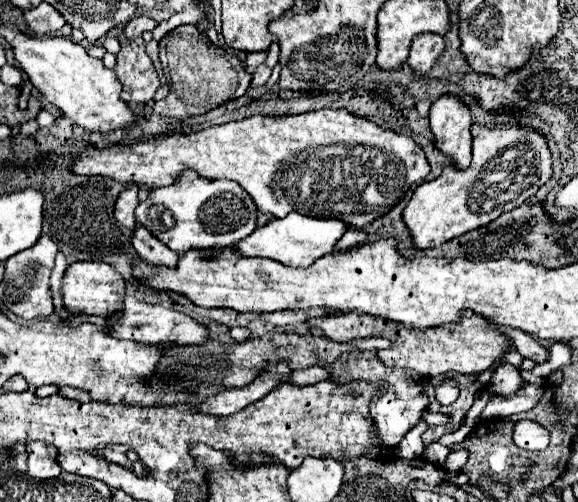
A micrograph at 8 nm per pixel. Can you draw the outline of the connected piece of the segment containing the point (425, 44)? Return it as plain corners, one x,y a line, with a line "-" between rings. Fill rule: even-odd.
416,36
412,42
412,50
408,56
408,66
416,74
416,78
430,72
434,62
440,58
444,50
444,38
442,36

